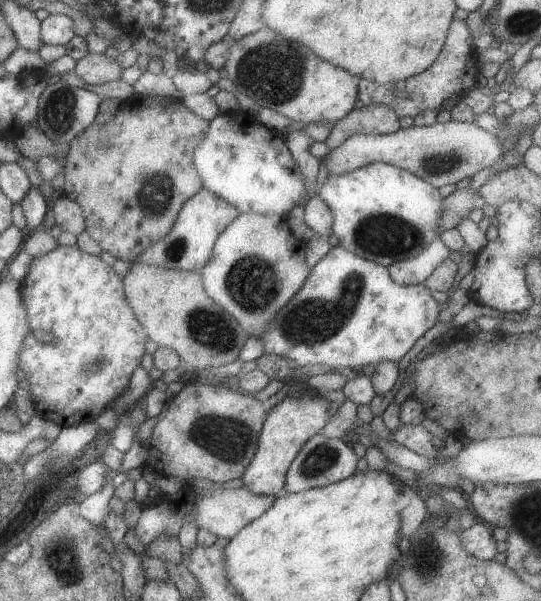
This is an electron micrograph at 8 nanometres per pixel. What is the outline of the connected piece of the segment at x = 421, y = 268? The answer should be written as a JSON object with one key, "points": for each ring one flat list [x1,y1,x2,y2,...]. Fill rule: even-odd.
{"points":[[435,238,419,256,391,264,387,268,389,276,398,285,419,284,442,260,449,259,448,254,449,248]]}

